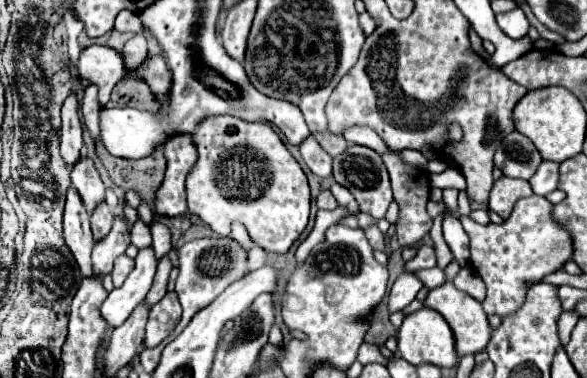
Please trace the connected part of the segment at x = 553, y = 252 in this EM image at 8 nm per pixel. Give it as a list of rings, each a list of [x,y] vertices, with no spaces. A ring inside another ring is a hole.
[[[543,196],[521,198],[513,214],[503,224],[487,224],[481,226],[469,216],[461,218],[461,224],[471,238],[471,266],[487,284],[487,298],[483,302],[483,310],[487,314],[507,316],[519,310],[523,298],[527,294],[525,282],[539,280],[551,272],[563,268],[563,262],[571,258],[571,238],[567,238],[565,230],[559,230],[555,222],[551,222],[553,204],[549,204]]]

